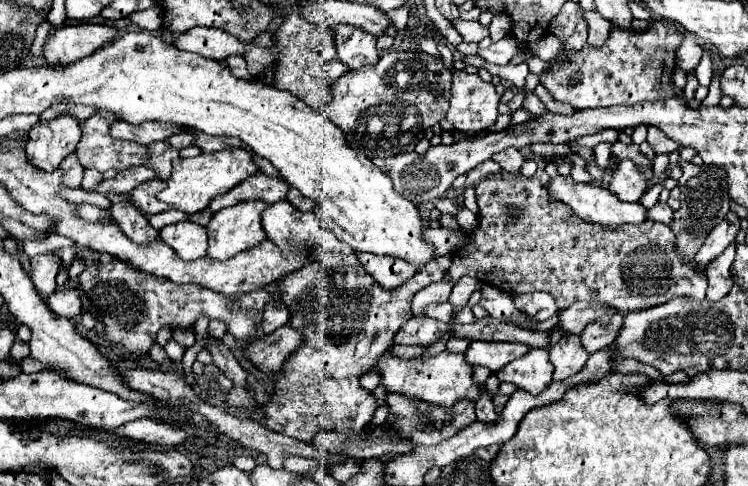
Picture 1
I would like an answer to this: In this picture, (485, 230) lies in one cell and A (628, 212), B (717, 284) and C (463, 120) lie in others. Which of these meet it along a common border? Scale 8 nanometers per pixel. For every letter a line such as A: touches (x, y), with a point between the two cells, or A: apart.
A: touches (587, 221)
B: touches (706, 284)
C: apart

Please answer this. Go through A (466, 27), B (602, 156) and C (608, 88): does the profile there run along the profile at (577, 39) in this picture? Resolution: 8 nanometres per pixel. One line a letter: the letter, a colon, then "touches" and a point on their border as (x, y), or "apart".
A: apart
B: apart
C: touches (576, 50)

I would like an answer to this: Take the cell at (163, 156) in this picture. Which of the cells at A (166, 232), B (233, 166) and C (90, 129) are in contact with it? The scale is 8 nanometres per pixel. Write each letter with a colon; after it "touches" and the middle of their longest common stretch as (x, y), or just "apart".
A: apart
B: touches (172, 167)
C: touches (148, 154)

